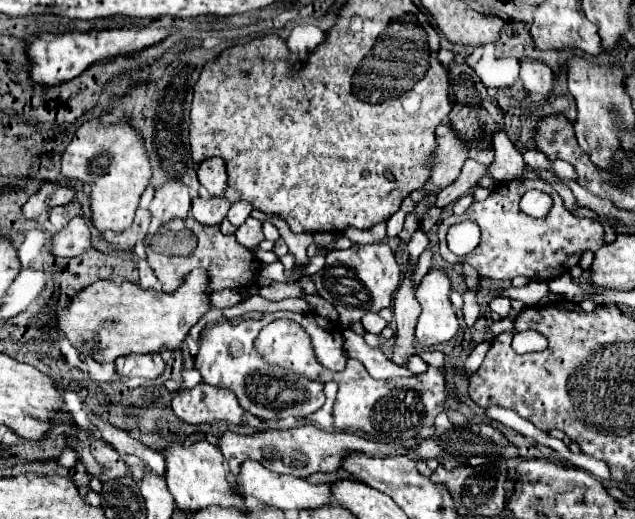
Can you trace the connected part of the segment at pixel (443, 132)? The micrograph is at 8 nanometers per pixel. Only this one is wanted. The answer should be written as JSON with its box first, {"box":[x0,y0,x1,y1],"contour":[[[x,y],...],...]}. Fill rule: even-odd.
{"box":[424,124,494,192],"contour":[[[442,124],[436,128],[436,142],[438,142],[436,166],[432,170],[430,180],[424,186],[426,192],[446,188],[448,184],[452,184],[468,158],[476,158],[478,162],[492,162],[494,158],[492,148],[478,150],[474,146],[468,146],[468,142],[458,138],[458,134],[452,130],[450,124]]]}

